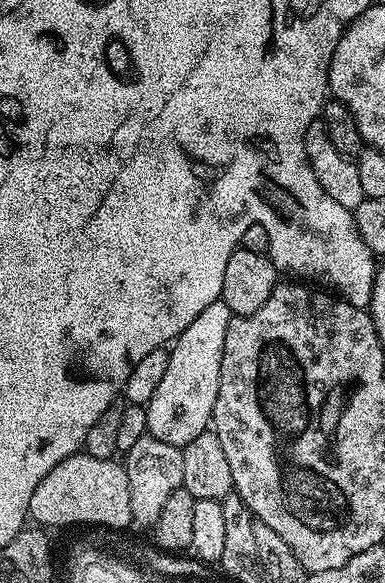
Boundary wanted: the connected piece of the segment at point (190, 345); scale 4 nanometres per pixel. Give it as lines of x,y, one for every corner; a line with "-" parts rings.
221,301
208,305
180,333
169,348
168,369
156,393
152,393
152,401
145,404
146,430
152,438
168,442
178,448
187,447
200,433
204,433
214,417
216,393
220,389
220,361
224,357
224,333
228,333
228,325
232,316
228,305

